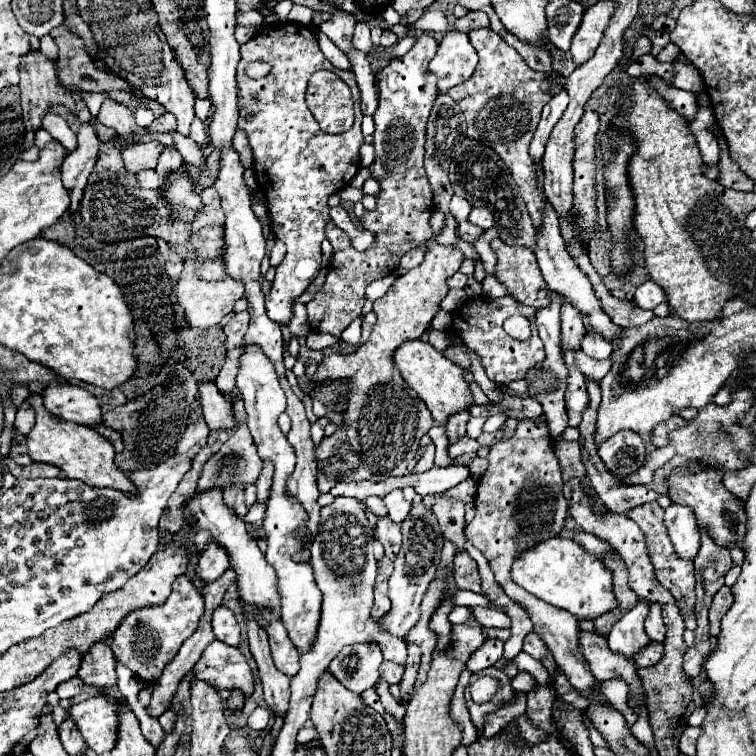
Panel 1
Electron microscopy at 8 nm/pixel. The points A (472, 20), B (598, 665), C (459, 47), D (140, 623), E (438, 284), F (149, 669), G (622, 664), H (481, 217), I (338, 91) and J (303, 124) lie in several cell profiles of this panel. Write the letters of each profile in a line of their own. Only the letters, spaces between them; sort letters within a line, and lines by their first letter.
A
B G
C
D F
E
H
I
J

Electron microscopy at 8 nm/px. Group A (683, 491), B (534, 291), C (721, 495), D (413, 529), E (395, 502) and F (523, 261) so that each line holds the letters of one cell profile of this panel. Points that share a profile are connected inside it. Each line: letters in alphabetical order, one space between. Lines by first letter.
A C
B F
D
E

